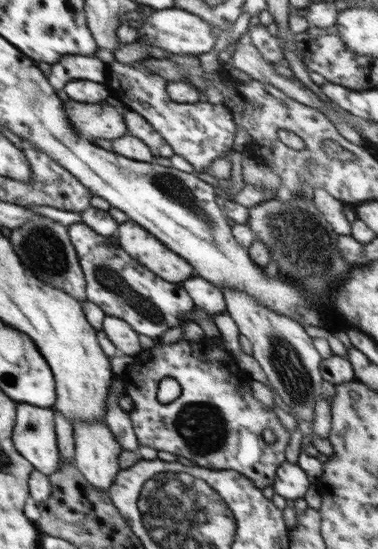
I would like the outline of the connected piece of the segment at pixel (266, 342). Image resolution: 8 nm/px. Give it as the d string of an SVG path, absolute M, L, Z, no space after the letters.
M221 287L220 290L227 302L227 314L235 321L240 334L251 341L251 354L265 371L273 390L297 417L313 425L315 422L313 408L317 400L323 398L324 376L323 359L317 352L311 336L305 332L300 322L261 305L247 291L233 287Z

